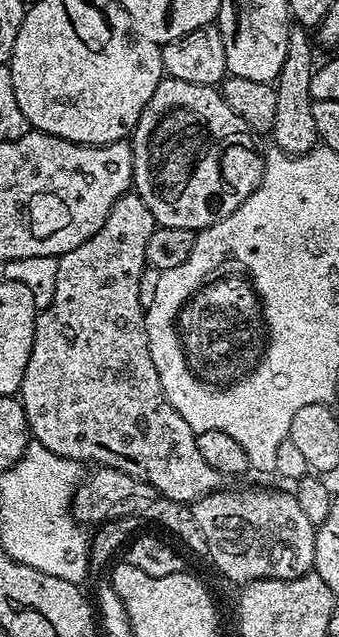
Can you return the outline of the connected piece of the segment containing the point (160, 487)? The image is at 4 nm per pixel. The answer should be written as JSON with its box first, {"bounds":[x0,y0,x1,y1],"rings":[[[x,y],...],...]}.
{"bounds":[19,192,225,504],"rings":[[[128,192],[119,197],[117,204],[113,204],[105,224],[101,224],[99,231],[93,236],[89,236],[89,240],[85,240],[85,244],[77,244],[77,248],[58,255],[57,288],[53,291],[53,300],[38,311],[35,319],[33,352],[29,356],[29,364],[25,364],[25,376],[19,385],[19,394],[34,441],[40,442],[57,456],[72,458],[73,461],[80,464],[95,462],[94,464],[98,464],[100,467],[120,470],[122,473],[127,473],[129,477],[150,485],[156,495],[180,504],[194,504],[200,498],[206,498],[207,494],[219,490],[224,485],[225,478],[213,468],[209,468],[205,456],[201,456],[201,448],[197,448],[195,430],[189,428],[189,424],[185,424],[181,420],[177,408],[173,408],[173,404],[169,404],[169,400],[161,388],[161,376],[157,376],[153,356],[149,356],[149,341],[145,326],[146,316],[140,301],[140,281],[144,267],[147,266],[145,244],[149,244],[149,236],[153,236],[156,229],[153,212],[149,212],[149,208],[145,208],[145,200],[141,200],[141,196],[137,193]]]}

